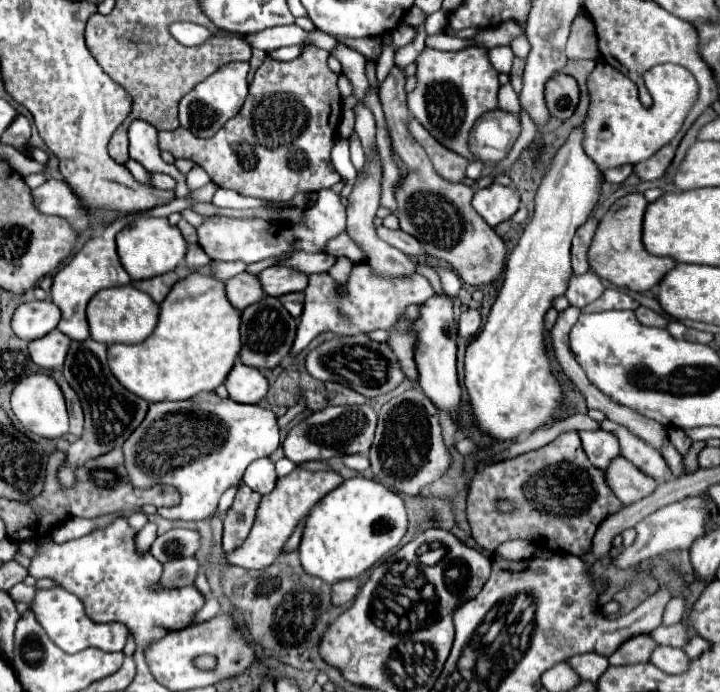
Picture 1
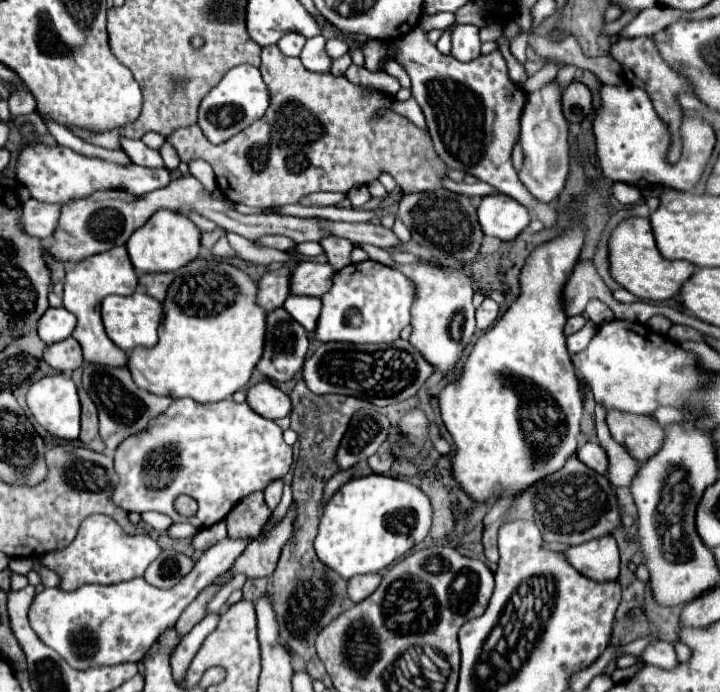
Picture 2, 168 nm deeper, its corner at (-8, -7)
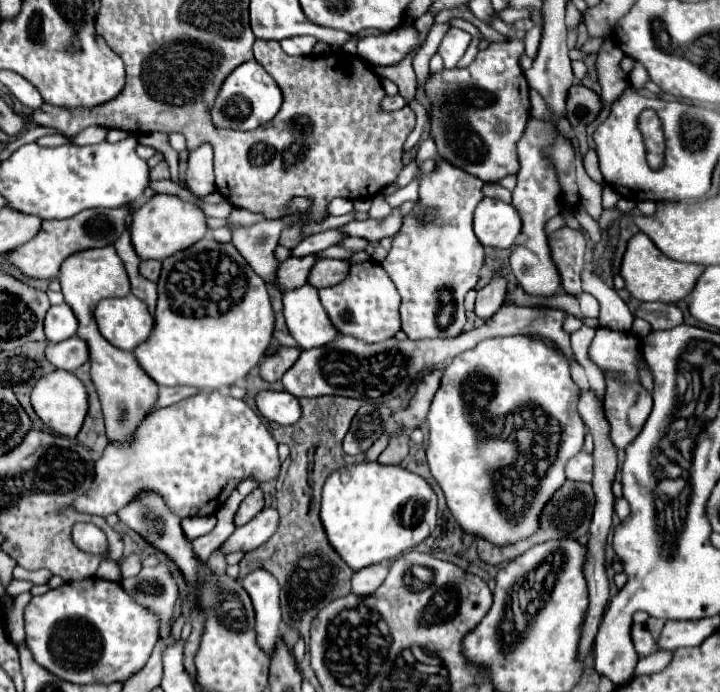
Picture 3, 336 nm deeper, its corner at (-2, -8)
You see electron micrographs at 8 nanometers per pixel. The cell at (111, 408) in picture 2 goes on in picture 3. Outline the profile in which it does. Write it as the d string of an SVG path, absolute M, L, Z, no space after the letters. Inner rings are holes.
M160 386L160 398L158 398L156 408L170 406L174 402L188 398L188 396L194 396L196 392L200 392L200 390L198 388L164 388L164 386Z

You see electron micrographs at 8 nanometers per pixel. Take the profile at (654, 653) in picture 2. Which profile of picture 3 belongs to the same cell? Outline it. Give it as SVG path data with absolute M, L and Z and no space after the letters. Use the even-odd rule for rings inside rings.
M632 624L632 640L634 640L634 648L640 656L648 656L656 652L656 640L652 638L652 634L646 630L644 624Z

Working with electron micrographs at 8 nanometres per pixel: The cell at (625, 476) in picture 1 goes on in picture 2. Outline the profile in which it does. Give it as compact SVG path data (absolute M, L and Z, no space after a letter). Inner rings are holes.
M596 407L596 431L598 431L598 441L600 445L606 449L608 459L610 459L610 467L608 467L608 479L610 483L620 489L620 487L630 487L632 479L638 475L640 471L640 463L634 461L626 449L622 449L622 445L614 443L614 439L610 437L610 431L606 427L606 411L602 411L602 407Z

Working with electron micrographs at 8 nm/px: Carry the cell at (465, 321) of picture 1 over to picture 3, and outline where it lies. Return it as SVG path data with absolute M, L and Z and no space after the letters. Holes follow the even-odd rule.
M494 274L490 284L486 284L482 290L478 290L476 298L476 314L484 320L488 320L504 302L508 294L508 282L502 274Z

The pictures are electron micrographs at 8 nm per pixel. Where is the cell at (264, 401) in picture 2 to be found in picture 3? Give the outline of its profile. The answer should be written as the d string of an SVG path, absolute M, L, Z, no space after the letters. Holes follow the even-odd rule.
M264 390L256 396L256 404L266 420L276 422L280 426L296 424L302 416L302 406L300 406L298 398L288 392Z

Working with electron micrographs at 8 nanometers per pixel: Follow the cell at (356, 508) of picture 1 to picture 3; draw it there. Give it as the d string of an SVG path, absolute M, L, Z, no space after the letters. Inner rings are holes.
M360 462L332 472L322 492L322 524L328 540L354 570L390 562L426 540L436 528L438 498L418 474L392 464Z

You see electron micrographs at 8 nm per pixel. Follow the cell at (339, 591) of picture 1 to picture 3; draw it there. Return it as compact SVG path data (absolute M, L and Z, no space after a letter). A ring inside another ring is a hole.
M372 564L368 568L362 568L362 570L354 572L354 576L352 576L352 592L356 592L358 596L372 594L384 582L386 574L388 574L386 564Z

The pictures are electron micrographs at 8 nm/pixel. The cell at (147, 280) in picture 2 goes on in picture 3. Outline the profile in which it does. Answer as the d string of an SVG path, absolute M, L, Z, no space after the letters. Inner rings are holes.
M144 260L140 262L140 274L152 282L158 280L160 276L160 268L162 268L162 262L160 260Z

